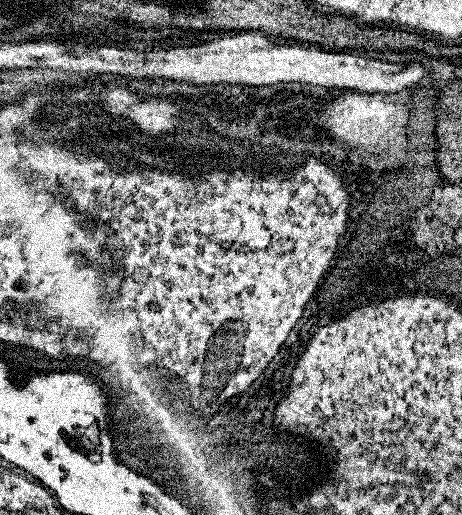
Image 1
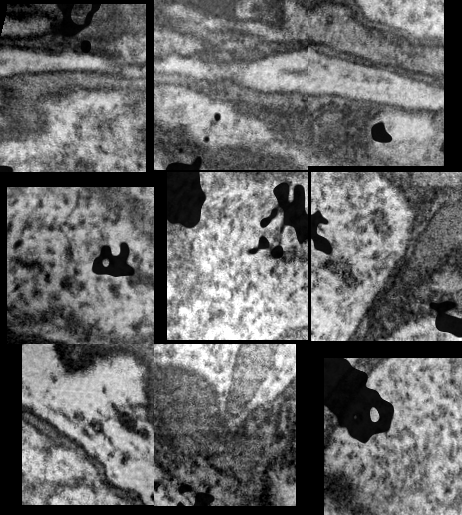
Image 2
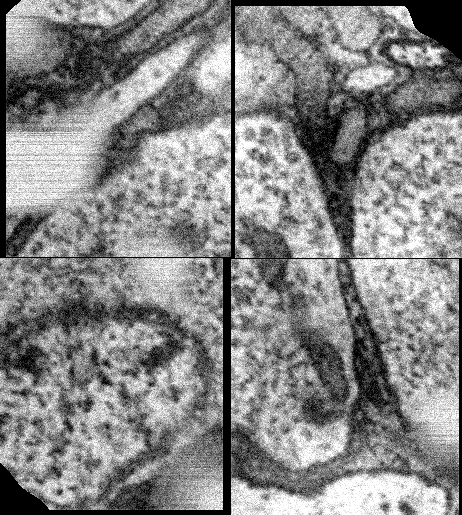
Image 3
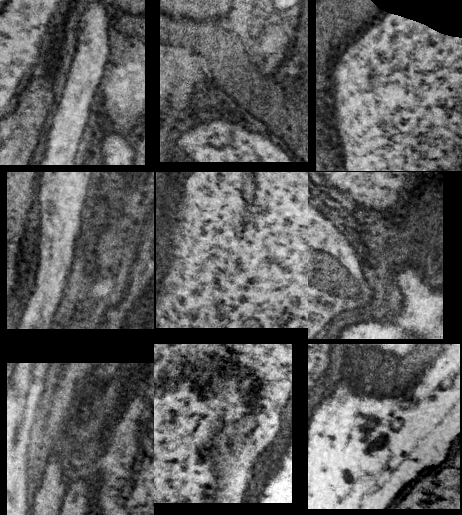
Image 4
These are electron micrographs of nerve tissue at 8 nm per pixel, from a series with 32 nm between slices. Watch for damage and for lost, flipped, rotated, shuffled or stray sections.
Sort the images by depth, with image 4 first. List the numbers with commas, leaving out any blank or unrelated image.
4, 1, 2, 3

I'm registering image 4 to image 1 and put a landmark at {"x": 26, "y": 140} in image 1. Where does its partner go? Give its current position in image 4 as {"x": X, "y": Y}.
{"x": 101, "y": 445}

